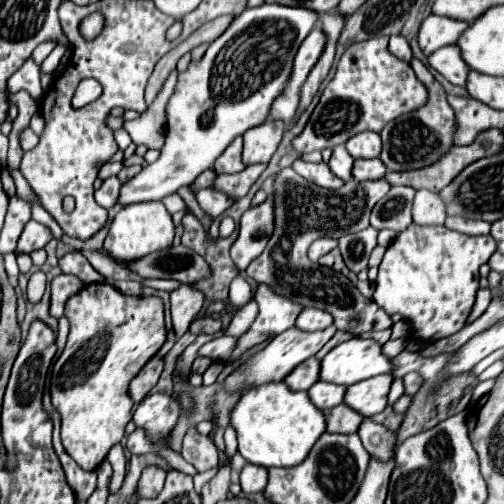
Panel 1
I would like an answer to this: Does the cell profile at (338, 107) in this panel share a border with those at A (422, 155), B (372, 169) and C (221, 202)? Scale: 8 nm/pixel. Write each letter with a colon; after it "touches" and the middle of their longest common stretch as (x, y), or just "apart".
A: touches (417, 107)
B: apart
C: apart

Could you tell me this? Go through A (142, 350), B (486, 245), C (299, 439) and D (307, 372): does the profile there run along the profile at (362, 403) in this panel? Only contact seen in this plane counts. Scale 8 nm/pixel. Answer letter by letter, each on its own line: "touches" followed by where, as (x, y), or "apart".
A: apart
B: apart
C: apart
D: apart

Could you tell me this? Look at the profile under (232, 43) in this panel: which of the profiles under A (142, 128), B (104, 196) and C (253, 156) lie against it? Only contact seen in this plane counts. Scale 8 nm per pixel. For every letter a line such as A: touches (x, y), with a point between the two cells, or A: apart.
A: touches (165, 111)
B: touches (118, 192)
C: touches (254, 127)

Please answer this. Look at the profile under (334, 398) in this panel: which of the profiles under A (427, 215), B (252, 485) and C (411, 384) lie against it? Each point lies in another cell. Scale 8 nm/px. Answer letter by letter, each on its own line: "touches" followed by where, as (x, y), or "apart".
A: apart
B: apart
C: apart

